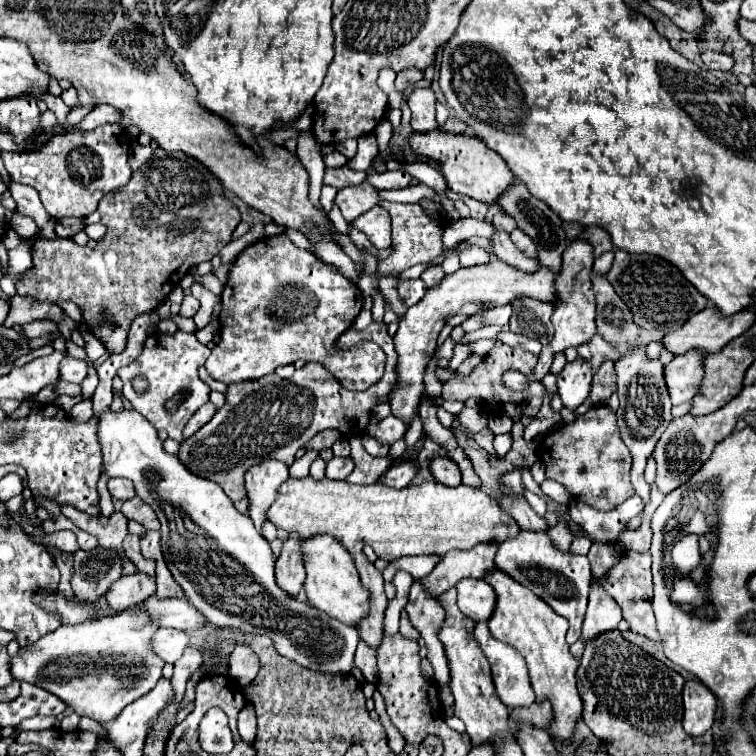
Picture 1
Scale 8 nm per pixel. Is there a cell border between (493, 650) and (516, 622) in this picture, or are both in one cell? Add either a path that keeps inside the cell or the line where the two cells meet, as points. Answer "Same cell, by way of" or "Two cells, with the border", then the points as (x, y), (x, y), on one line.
Two cells, with the border (487, 622), (488, 628), (496, 640), (509, 644), (524, 657), (529, 670), (531, 685), (536, 695), (536, 703)

